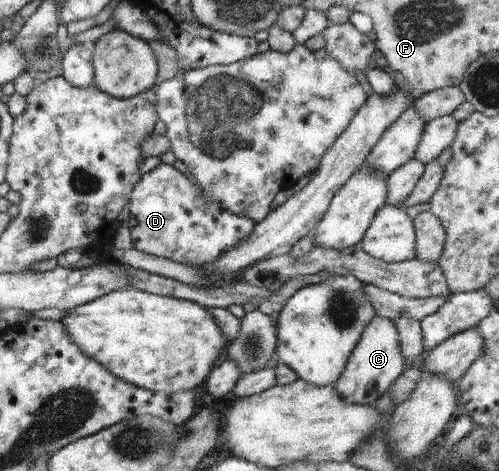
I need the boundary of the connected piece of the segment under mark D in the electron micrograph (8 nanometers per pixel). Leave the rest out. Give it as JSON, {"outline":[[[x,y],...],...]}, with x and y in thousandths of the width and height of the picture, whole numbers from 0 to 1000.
{"outline":[[[329,346],[283,372],[269,391],[259,444],[261,465],[248,478],[261,488],[269,527],[395,569],[437,554],[493,507],[515,476],[497,461],[449,448],[397,389],[385,389],[347,350]]]}

